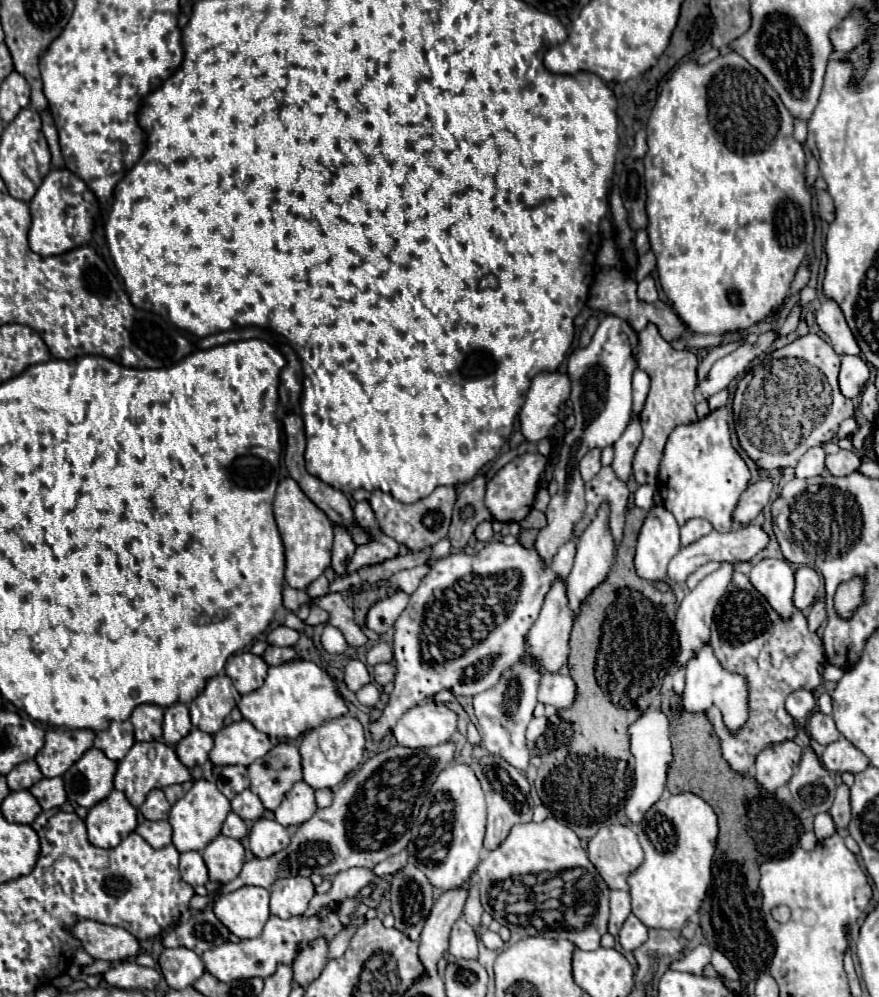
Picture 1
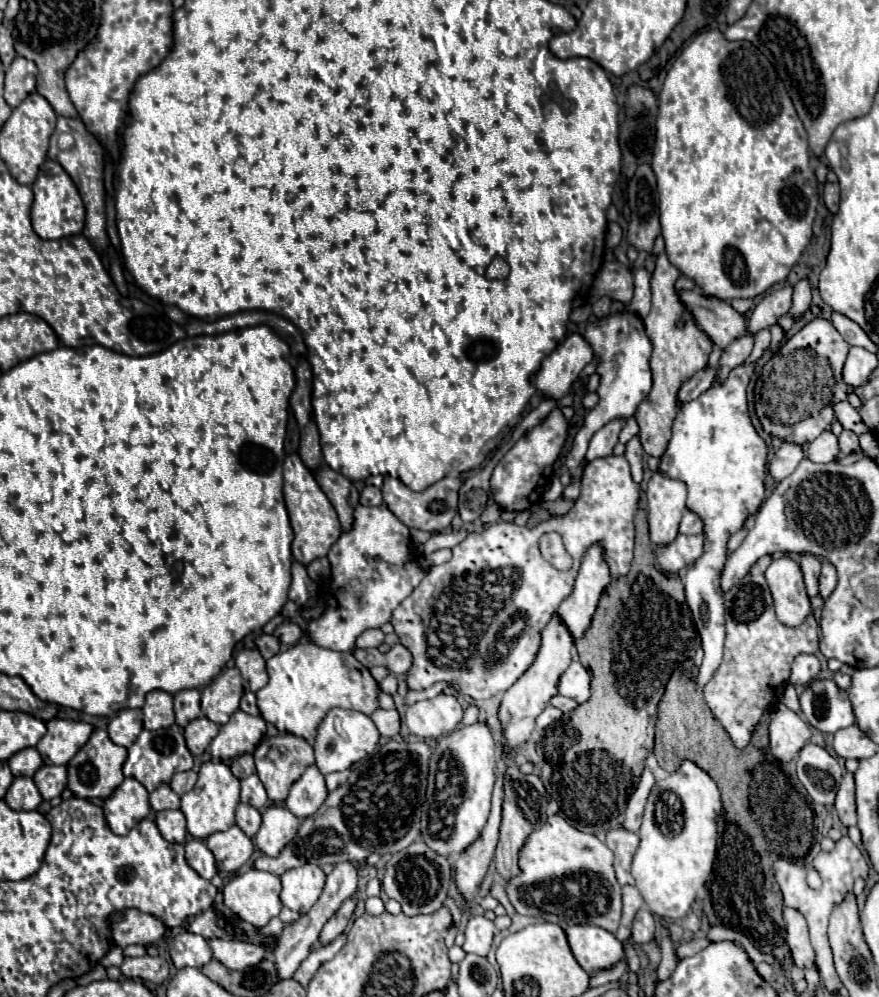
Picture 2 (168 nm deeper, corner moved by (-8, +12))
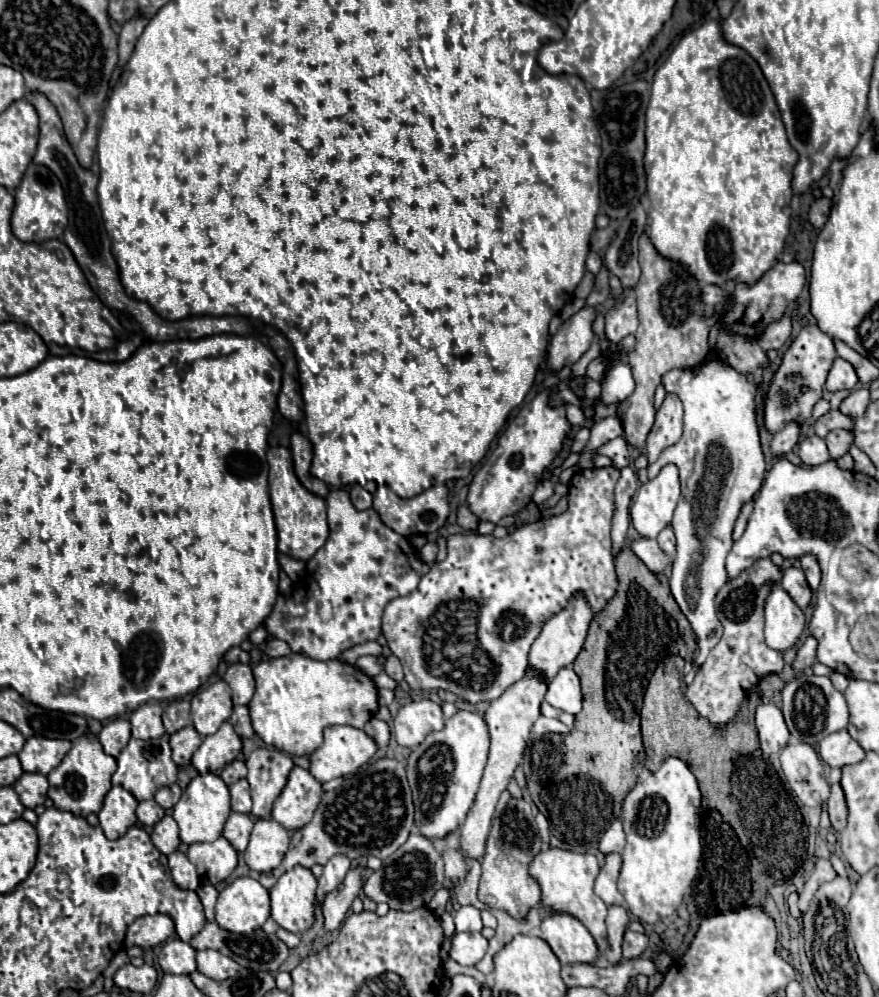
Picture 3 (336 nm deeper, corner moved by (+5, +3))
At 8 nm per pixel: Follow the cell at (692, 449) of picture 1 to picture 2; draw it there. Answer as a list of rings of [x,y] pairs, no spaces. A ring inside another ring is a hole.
[[[755,365],[735,367],[729,373],[725,385],[713,383],[699,399],[685,403],[673,423],[673,435],[669,439],[667,451],[661,457],[659,471],[665,477],[679,479],[687,485],[686,507],[701,515],[705,521],[705,553],[689,567],[685,577],[685,597],[693,613],[697,633],[701,637],[701,647],[705,651],[703,663],[699,667],[697,685],[705,687],[715,675],[723,659],[725,641],[725,607],[723,593],[719,589],[719,573],[725,565],[727,539],[737,533],[749,511],[757,511],[765,499],[765,471],[767,471],[767,445],[755,433],[751,419],[747,415],[747,385],[753,375]]]

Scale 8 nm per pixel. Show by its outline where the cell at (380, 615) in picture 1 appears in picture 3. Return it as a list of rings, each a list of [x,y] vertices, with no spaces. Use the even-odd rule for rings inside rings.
[[[330,490],[326,500],[328,500],[330,536],[326,544],[306,562],[304,592],[292,594],[292,598],[296,598],[294,600],[296,604],[290,604],[290,596],[280,594],[274,604],[274,610],[264,620],[268,634],[272,634],[274,638],[282,638],[292,652],[310,656],[314,660],[332,660],[352,646],[376,640],[382,634],[380,622],[384,606],[390,600],[406,596],[412,590],[416,590],[422,574],[428,572],[428,564],[416,558],[416,550],[408,542],[408,538],[398,536],[394,530],[390,530],[378,518],[376,510],[372,508],[356,510],[346,490]]]

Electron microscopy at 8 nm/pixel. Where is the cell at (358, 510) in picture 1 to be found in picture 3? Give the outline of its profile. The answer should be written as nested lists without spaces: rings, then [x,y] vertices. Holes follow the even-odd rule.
[[[354,484],[350,488],[350,496],[352,496],[352,502],[358,510],[366,510],[366,508],[372,508],[372,496],[360,486],[360,484]]]

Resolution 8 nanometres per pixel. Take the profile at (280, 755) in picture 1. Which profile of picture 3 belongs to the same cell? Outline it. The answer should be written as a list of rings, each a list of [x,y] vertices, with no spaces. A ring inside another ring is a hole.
[[[258,748],[246,760],[248,782],[252,792],[252,814],[256,818],[270,818],[272,804],[286,786],[288,774],[294,766],[292,758],[280,750]]]

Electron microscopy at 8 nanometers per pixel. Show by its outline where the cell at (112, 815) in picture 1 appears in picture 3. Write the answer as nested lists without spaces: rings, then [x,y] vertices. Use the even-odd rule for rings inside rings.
[[[112,786],[98,814],[98,820],[106,838],[116,840],[124,836],[130,826],[136,824],[136,812],[134,812],[136,806],[138,806],[138,800],[128,790],[124,790],[122,786]]]

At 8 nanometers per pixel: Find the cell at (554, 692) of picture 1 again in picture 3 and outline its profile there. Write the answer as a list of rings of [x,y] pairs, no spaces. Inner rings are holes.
[[[562,668],[556,674],[556,678],[548,684],[546,702],[570,714],[578,714],[582,710],[580,678],[572,668]]]

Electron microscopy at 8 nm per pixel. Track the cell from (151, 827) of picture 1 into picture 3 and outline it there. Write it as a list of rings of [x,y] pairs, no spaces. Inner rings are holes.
[[[166,814],[152,830],[152,842],[154,846],[162,852],[162,854],[172,854],[178,844],[180,844],[180,836],[178,836],[178,824],[174,822],[174,818],[170,814]]]

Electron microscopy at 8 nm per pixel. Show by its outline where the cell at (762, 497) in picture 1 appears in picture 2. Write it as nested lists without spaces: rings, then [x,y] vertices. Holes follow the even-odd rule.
[[[781,443],[779,451],[773,455],[771,463],[769,463],[769,475],[775,481],[781,481],[783,477],[787,477],[789,473],[795,471],[795,467],[799,465],[799,461],[803,459],[803,451],[799,445],[793,443]]]

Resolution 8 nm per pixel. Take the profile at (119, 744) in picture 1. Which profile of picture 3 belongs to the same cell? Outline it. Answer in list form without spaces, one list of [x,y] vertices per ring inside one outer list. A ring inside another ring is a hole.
[[[116,718],[102,728],[98,738],[104,746],[104,752],[116,758],[130,740],[130,722],[126,718]]]

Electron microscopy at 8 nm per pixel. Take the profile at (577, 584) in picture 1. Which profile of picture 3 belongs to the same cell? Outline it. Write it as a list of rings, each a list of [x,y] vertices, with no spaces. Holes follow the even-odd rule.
[[[582,594],[574,596],[570,600],[570,604],[566,606],[566,610],[558,612],[554,618],[550,618],[540,636],[536,638],[534,646],[530,648],[530,656],[528,656],[528,670],[534,670],[534,672],[540,672],[542,678],[546,682],[550,682],[554,678],[554,674],[566,666],[570,666],[576,656],[580,654],[582,646],[584,646],[584,640],[586,640],[586,634],[588,634],[588,624],[592,620],[592,612],[586,604],[586,598]]]

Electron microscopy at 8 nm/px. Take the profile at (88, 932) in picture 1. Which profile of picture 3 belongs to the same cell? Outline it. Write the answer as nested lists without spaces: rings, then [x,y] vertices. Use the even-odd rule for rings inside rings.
[[[168,914],[142,916],[130,924],[124,944],[126,944],[126,948],[136,944],[136,946],[148,950],[148,948],[154,948],[154,946],[166,942],[170,936],[174,936],[174,920]]]

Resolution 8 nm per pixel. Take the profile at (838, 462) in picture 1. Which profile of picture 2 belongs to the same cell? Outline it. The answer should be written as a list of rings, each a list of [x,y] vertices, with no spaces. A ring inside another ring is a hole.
[[[843,431],[839,435],[839,449],[843,455],[851,455],[851,453],[859,453],[859,437],[853,431]]]

